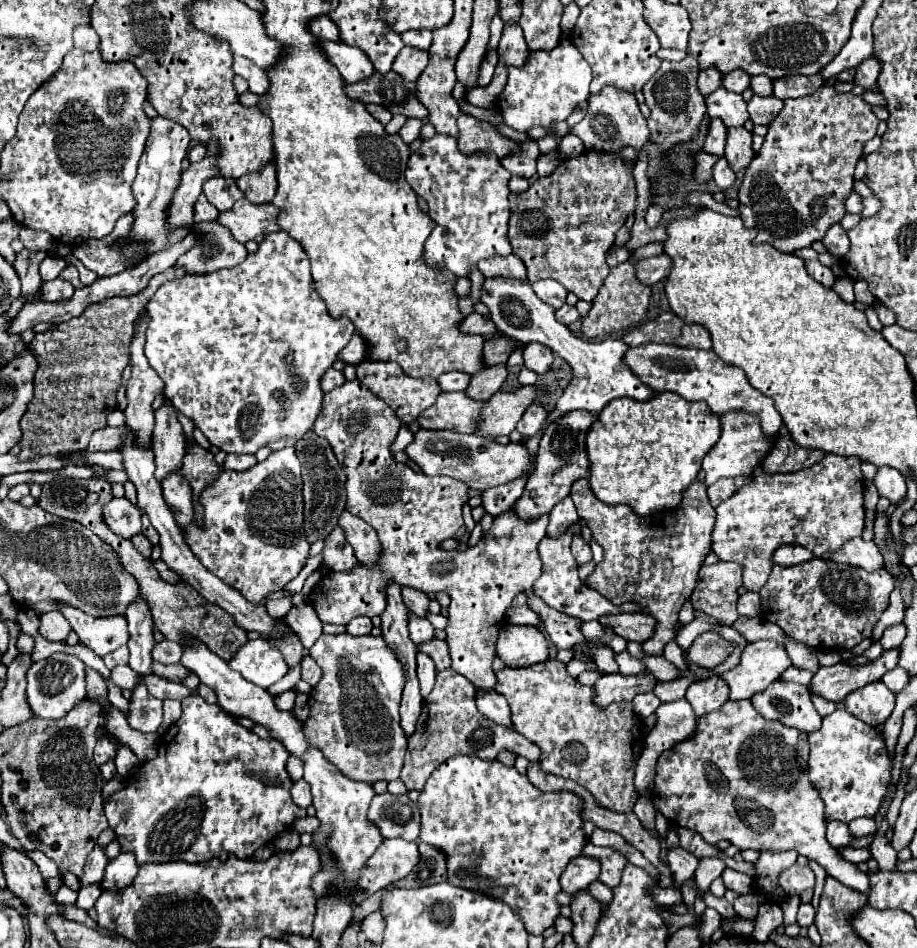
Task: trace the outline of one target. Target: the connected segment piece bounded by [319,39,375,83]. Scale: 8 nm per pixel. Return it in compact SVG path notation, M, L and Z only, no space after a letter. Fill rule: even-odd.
M319 39L319 45L323 47L327 59L339 69L345 83L365 81L375 71L367 55L363 55L363 51L359 51L357 47L349 47L345 43L333 43L325 39Z

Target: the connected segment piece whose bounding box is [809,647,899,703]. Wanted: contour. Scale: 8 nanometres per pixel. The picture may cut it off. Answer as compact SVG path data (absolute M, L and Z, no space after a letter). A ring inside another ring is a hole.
M899 647L887 649L881 653L881 657L875 659L875 663L865 665L851 665L851 663L837 663L831 667L819 667L815 673L809 691L819 693L821 697L829 701L845 701L845 697L867 683L879 681L883 673L895 669L899 663Z

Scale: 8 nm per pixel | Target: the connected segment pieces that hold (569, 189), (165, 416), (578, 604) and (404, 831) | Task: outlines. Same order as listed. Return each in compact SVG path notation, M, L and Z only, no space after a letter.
M585 151L575 159L561 161L549 177L539 177L527 191L509 195L509 201L509 241L513 253L523 259L529 281L535 283L539 279L555 279L563 283L567 291L573 291L579 299L591 301L609 275L605 255L615 241L615 233L625 225L627 217L635 213L637 189L633 163L625 161L619 153L611 155L601 151Z
M169 405L155 411L155 429L151 437L151 449L155 453L155 479L163 481L171 471L177 471L185 455L185 439L181 423Z
M581 521L573 523L573 527L567 527L567 531L561 533L561 535L557 535L557 537L545 535L541 539L541 543L539 543L539 555L541 555L541 561L543 561L543 573L541 573L541 577L533 585L535 595L541 597L553 609L557 609L561 613L567 613L571 617L579 617L583 621L595 621L595 619L599 619L603 615L639 612L641 608L638 604L627 602L623 603L623 605L613 605L601 593L597 593L591 587L585 587L579 581L579 577L577 577L577 563L573 561L571 549L569 549L573 537L579 537L579 535L581 535Z
M391 793L375 795L367 817L381 829L381 835L387 839L401 837L407 841L419 841L419 823L421 823L419 805L409 801L407 795L391 795Z

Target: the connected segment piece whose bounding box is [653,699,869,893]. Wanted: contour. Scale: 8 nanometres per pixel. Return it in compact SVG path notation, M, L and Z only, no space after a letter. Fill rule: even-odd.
M749 699L727 701L721 709L697 719L695 735L663 751L655 769L653 803L671 823L697 831L711 845L727 839L739 849L793 849L799 855L817 861L831 877L839 879L843 885L867 893L867 875L859 871L853 863L845 861L825 839L823 799L819 799L819 791L811 787L811 779L807 775L807 755L807 735L795 731L795 727L783 727L783 723L763 719L763 715L755 711Z

